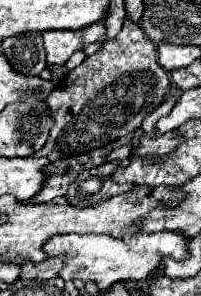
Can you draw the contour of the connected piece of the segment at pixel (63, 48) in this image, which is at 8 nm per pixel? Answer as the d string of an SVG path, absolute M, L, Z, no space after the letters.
M104 19L80 30L43 31L43 43L49 65L63 65L77 49L106 40Z

